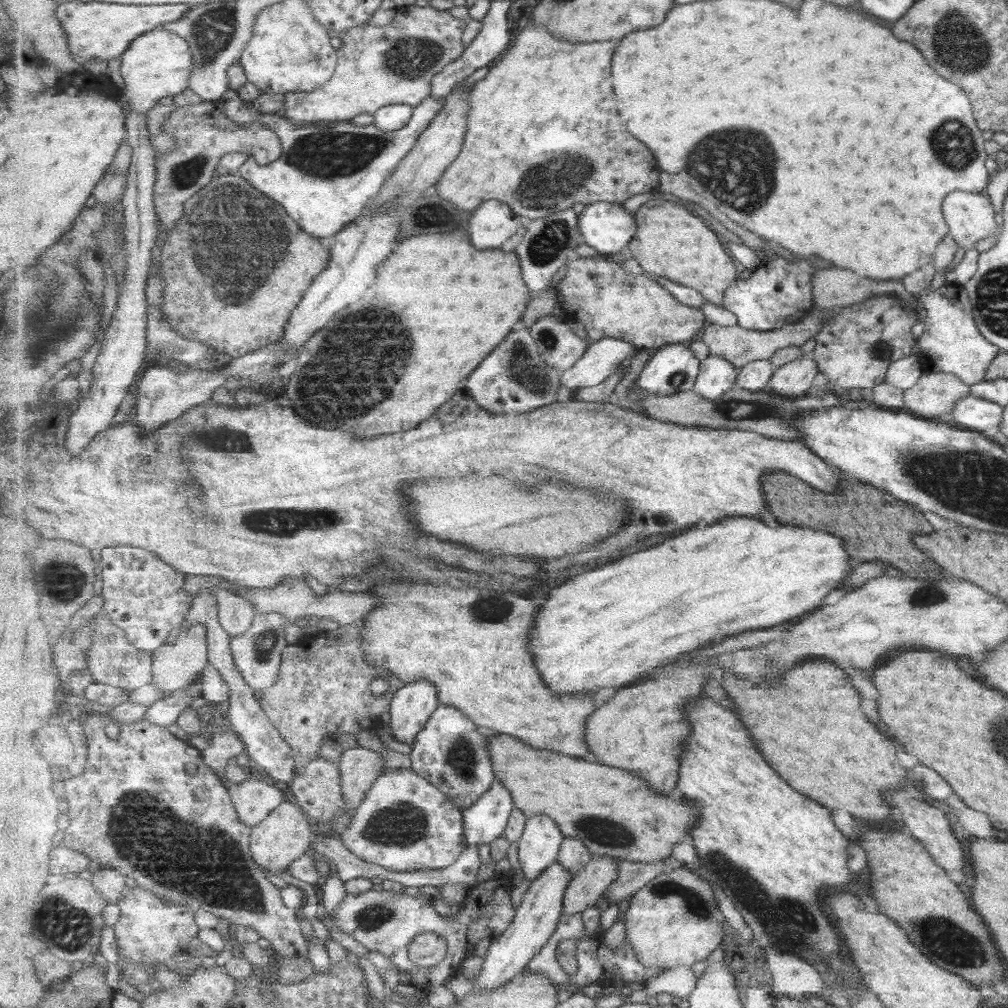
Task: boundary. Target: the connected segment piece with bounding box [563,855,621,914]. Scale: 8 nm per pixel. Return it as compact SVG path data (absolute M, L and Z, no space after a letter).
M593 855L589 864L576 875L565 891L564 914L583 912L588 908L602 904L607 887L618 877L617 856Z

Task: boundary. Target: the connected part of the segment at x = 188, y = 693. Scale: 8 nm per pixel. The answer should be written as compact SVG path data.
M202 678L194 680L193 685L175 691L171 697L163 697L149 707L145 714L145 721L157 726L169 727L177 722L177 718L183 715L183 710L189 707L189 703L202 697Z

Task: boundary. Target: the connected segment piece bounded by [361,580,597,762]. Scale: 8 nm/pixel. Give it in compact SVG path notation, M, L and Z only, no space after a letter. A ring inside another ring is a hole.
M446 582L437 583L391 583L390 585L379 585L374 590L369 590L380 600L380 605L372 610L362 622L362 652L364 651L364 664L381 669L389 669L399 680L403 680L405 685L418 680L428 680L437 686L440 694L440 703L451 705L457 709L463 710L463 713L479 727L496 730L499 733L516 736L524 741L525 744L532 745L535 749L548 749L552 752L575 756L587 761L595 762L597 757L593 755L593 750L589 749L586 732L588 729L589 716L596 712L597 706L593 704L592 694L569 695L565 693L553 693L552 686L544 679L539 668L536 667L534 656L530 651L530 640L532 639L532 630L536 621L536 614L541 606L535 604L533 600L524 598L511 591L501 591L494 583L485 583L474 587L462 585L459 588L449 586Z

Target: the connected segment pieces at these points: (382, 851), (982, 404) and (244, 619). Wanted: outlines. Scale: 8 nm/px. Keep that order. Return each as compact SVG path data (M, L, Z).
M412 766L382 772L341 839L363 860L397 872L447 868L469 845L464 836L463 810Z
M968 394L956 400L949 413L953 422L963 426L963 429L980 433L998 428L1002 410L1003 407L998 404Z
M217 586L213 592L218 600L219 622L231 638L242 635L252 627L258 611L250 600Z

